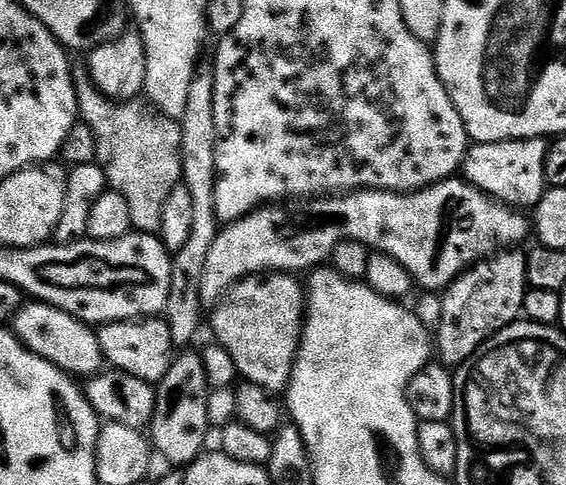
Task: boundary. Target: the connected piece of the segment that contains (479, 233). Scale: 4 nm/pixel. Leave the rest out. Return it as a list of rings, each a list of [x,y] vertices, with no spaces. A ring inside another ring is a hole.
[[[462,178],[441,180],[439,184],[422,188],[419,192],[385,192],[379,188],[368,188],[330,194],[315,199],[311,204],[314,205],[307,212],[289,212],[286,206],[263,206],[257,212],[225,225],[219,231],[216,242],[212,242],[208,262],[204,264],[204,278],[200,282],[203,309],[216,309],[225,300],[227,292],[249,276],[306,274],[317,270],[333,257],[336,248],[345,240],[367,244],[375,253],[392,257],[406,268],[419,289],[427,293],[441,293],[475,264],[490,259],[499,250],[517,249],[522,246],[518,244],[532,236],[532,220],[525,211],[501,204]]]

